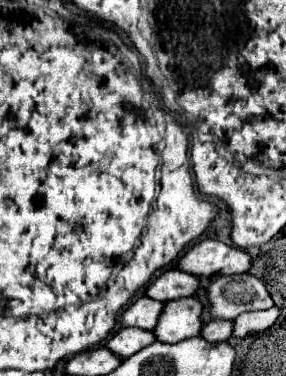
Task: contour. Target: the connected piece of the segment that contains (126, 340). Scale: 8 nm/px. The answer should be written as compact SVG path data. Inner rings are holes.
M121 328L105 346L119 354L123 360L129 358L131 354L139 352L141 348L153 344L153 330L143 330L143 328Z

